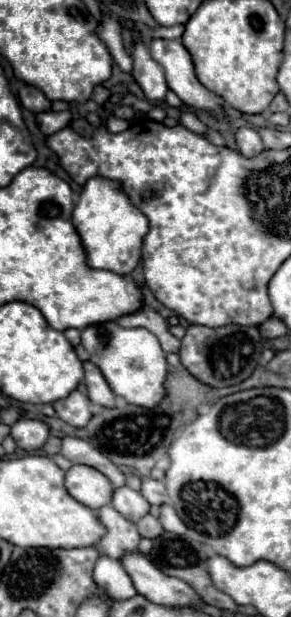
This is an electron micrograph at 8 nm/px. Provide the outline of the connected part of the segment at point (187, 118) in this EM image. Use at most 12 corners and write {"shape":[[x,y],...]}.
{"shape":[[193,111],[181,113],[181,125],[189,131],[207,135],[207,127]]}

